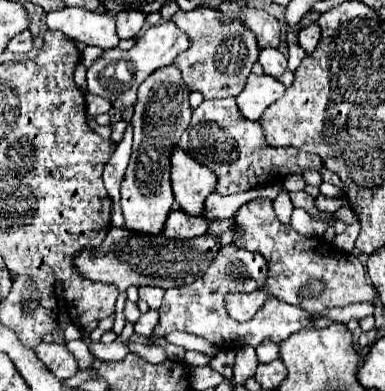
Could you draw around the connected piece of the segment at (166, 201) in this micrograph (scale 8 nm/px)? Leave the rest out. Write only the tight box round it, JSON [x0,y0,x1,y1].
[121,65,191,235]

